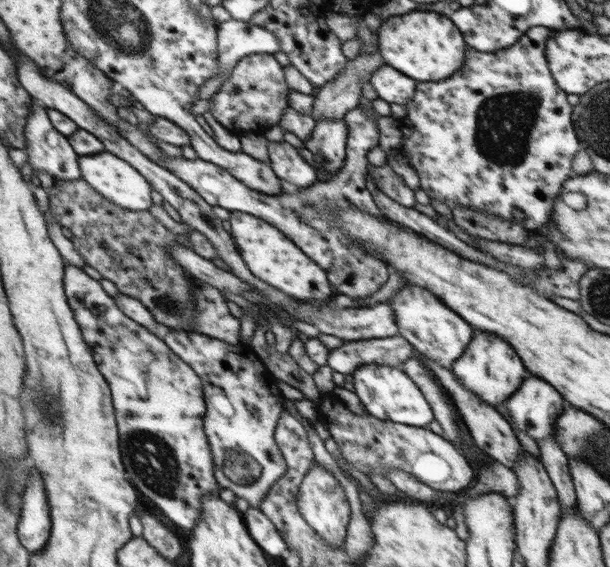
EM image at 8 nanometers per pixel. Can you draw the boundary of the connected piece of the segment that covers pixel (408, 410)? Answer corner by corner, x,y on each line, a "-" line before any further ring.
370,363
361,364
352,374
355,393
367,412
376,418
408,426
425,427
434,420
430,404
418,386
410,380
400,367

